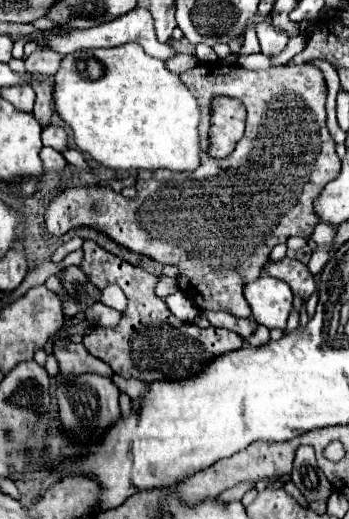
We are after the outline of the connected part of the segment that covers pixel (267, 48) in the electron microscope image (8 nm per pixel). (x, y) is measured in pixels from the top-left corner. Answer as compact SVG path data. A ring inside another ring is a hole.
M262 22L256 26L256 33L258 41L260 43L261 52L268 57L272 55L278 55L286 43L288 43L288 35L286 33L280 33L274 29L274 27L267 23ZM268 29L268 31L266 31ZM276 35L276 37L274 37ZM264 41L264 43L262 43Z

